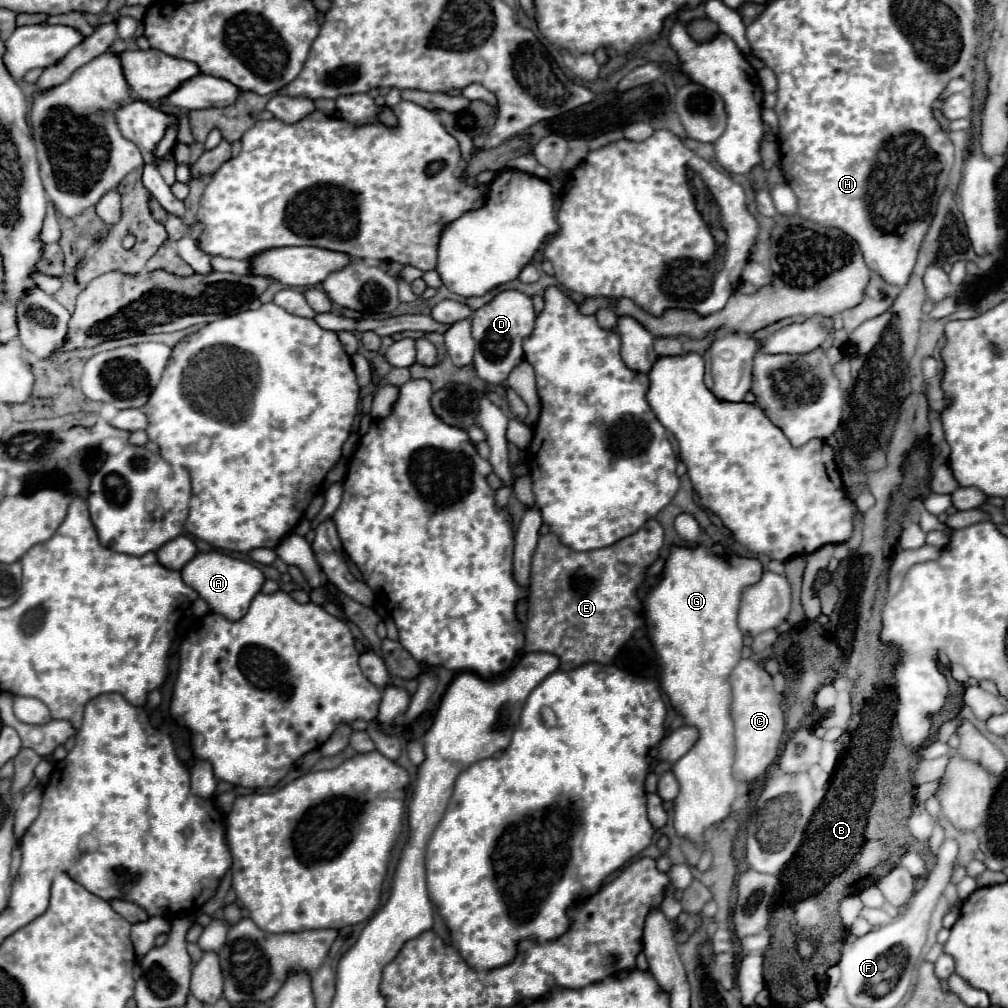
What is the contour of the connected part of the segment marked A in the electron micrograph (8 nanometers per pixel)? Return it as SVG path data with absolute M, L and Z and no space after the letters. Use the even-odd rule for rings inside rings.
M208 551L208 553L196 553L194 559L190 559L182 567L182 579L188 583L208 605L210 611L224 615L230 621L238 621L244 617L244 613L250 607L252 597L260 591L264 583L264 573L254 567L252 563L246 563L242 559L234 559L230 555L222 555L218 551Z

